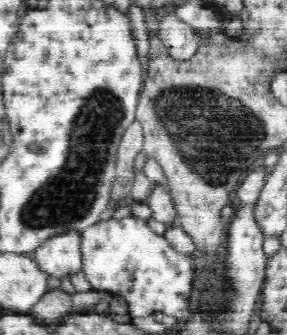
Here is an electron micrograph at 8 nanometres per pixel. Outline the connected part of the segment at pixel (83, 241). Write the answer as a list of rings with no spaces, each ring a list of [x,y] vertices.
[[[131,214],[99,220],[79,233],[80,271],[93,291],[106,291],[127,304],[132,318],[147,318],[163,312],[186,319],[195,284],[195,258],[157,234],[149,222]]]

